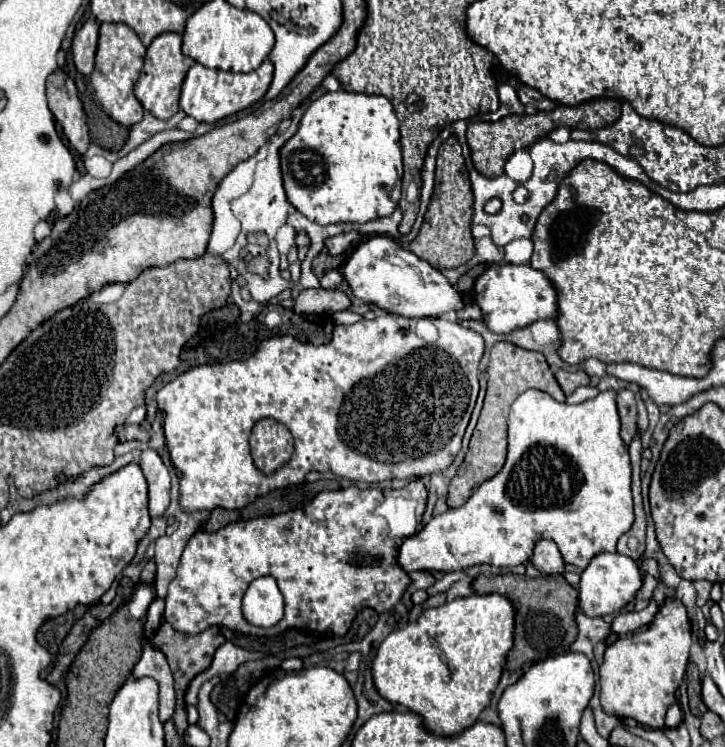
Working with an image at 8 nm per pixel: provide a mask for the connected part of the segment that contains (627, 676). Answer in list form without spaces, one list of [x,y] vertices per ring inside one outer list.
[[[668,598],[640,636],[618,638],[606,648],[600,666],[602,708],[612,716],[634,718],[648,728],[664,728],[666,710],[676,702],[676,690],[684,680],[690,646],[692,630],[686,606],[678,598]]]

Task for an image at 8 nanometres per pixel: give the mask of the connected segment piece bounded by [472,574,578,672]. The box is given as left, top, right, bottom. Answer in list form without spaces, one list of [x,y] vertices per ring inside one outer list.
[[[478,574],[472,582],[476,594],[506,594],[506,598],[514,606],[514,646],[506,656],[508,670],[520,670],[526,662],[538,662],[556,654],[564,654],[570,644],[576,640],[578,628],[574,622],[578,592],[572,588],[562,574],[558,576],[540,576],[526,578],[516,574],[498,574],[498,576],[482,576]]]

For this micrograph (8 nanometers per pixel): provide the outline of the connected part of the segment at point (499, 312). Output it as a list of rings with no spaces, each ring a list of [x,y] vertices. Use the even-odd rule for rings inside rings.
[[[492,264],[474,284],[474,304],[480,308],[484,324],[498,334],[524,328],[542,318],[556,318],[556,290],[550,280],[528,264]]]

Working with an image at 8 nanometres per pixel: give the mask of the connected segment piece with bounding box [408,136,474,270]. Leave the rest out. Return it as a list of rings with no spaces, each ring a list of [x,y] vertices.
[[[450,136],[446,142],[442,142],[442,148],[438,150],[436,184],[434,196],[430,198],[430,208],[426,210],[418,236],[410,242],[408,248],[418,258],[426,260],[430,266],[438,270],[458,268],[474,256],[474,238],[470,234],[470,222],[472,222],[472,188],[468,180],[468,170],[464,166],[462,148],[456,136]]]

